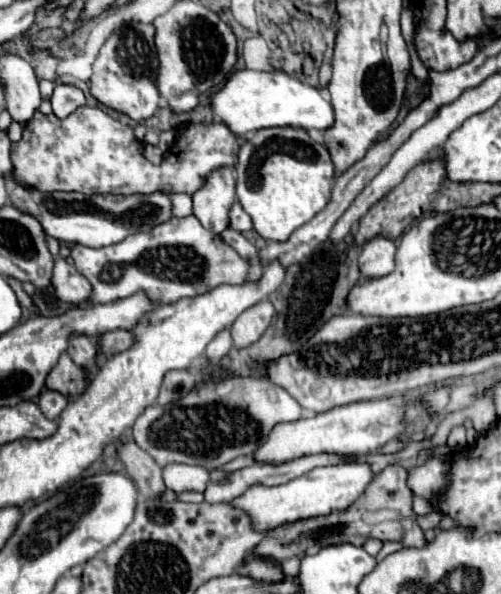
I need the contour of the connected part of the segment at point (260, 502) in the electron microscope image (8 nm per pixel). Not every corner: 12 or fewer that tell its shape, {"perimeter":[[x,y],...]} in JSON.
{"perimeter":[[369,465],[317,467],[275,487],[251,485],[231,505],[255,531],[347,509]]}

